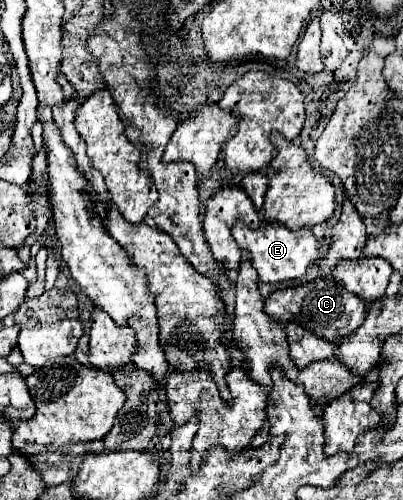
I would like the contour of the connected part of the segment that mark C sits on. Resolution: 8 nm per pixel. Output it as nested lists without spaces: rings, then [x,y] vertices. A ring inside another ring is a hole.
[[[316,278],[304,286],[272,292],[266,298],[264,310],[274,322],[286,324],[296,320],[302,328],[310,330],[312,334],[324,336],[326,340],[332,340],[334,344],[340,344],[344,336],[352,334],[364,322],[368,306],[358,296],[346,292],[334,278]]]

